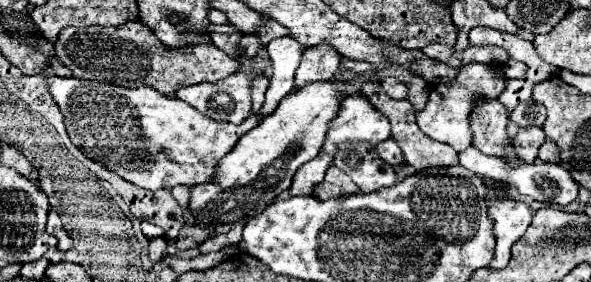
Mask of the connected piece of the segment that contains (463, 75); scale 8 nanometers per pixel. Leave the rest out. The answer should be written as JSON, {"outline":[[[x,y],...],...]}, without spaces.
{"outline":[[[468,63],[458,69],[456,81],[450,83],[436,83],[430,89],[426,107],[416,113],[416,123],[424,135],[434,141],[450,145],[454,151],[464,151],[472,145],[472,131],[470,131],[470,113],[478,101],[484,99],[498,99],[500,93],[506,89],[506,77],[498,71],[492,71],[488,65],[482,63]]]}

